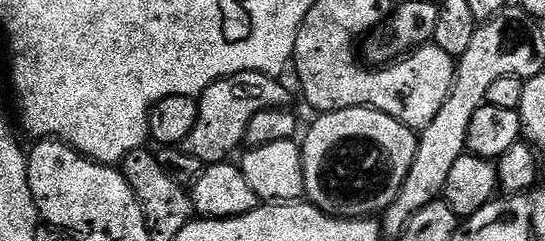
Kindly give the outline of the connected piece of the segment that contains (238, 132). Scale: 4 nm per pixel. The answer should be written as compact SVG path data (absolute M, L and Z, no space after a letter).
M244 72L217 80L202 92L197 100L199 118L195 130L187 134L183 145L184 151L202 160L205 166L219 164L230 159L229 156L237 147L245 144L247 126L255 114L268 108L283 108L290 103L289 92L281 85L282 81L275 76Z

